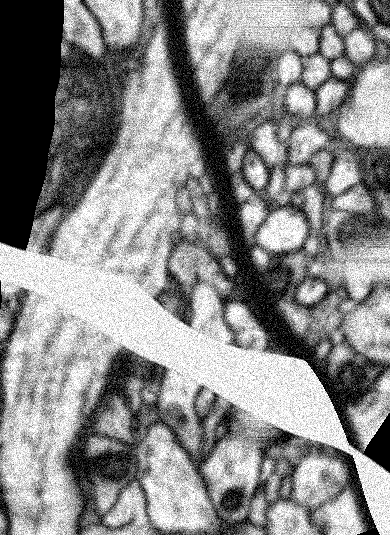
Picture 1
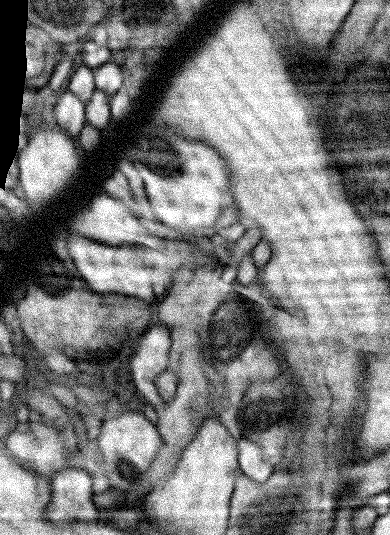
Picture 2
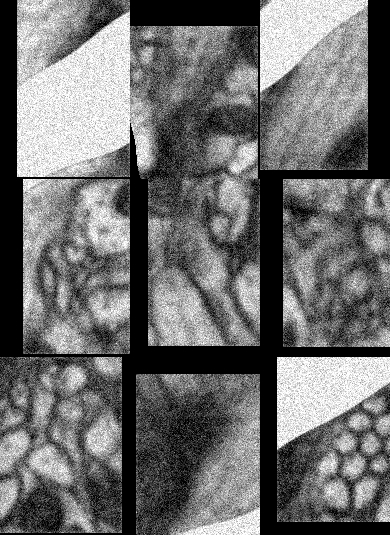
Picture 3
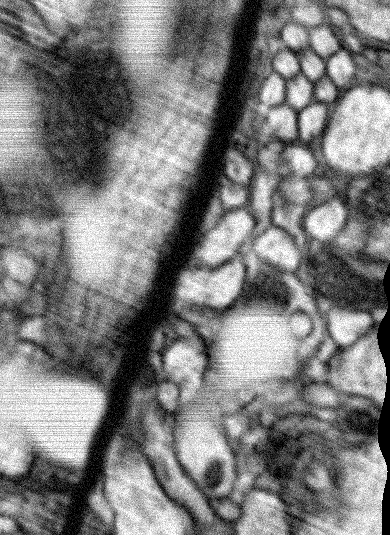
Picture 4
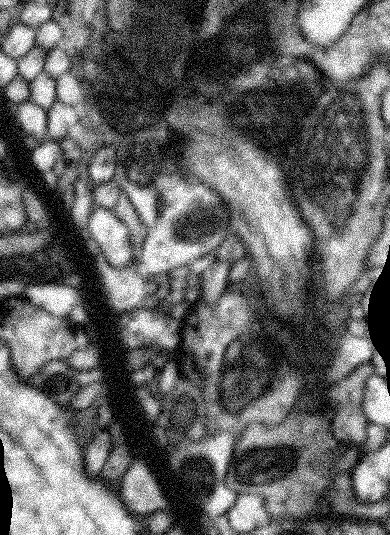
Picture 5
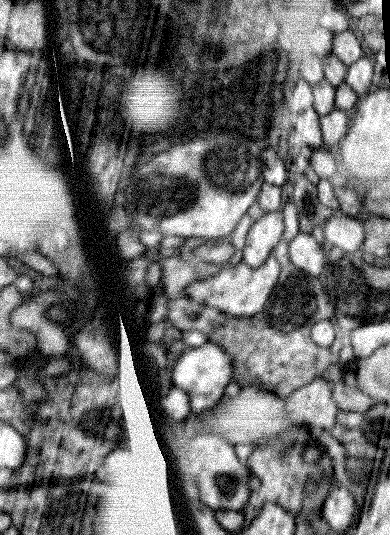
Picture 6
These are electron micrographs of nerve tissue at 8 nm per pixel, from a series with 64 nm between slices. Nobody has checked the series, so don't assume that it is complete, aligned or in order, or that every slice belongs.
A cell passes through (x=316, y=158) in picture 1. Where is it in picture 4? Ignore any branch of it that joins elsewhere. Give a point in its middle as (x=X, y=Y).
(x=324, y=190)

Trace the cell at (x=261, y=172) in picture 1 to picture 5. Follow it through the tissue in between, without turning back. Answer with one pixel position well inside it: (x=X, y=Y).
(x=102, y=166)

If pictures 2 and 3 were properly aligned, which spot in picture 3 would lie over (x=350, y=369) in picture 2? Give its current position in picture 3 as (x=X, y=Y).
(x=163, y=92)

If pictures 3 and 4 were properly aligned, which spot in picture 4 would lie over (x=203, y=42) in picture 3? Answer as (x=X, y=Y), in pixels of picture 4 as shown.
(x=84, y=347)

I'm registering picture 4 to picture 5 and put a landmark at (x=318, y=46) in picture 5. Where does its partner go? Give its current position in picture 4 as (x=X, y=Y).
(x=62, y=20)

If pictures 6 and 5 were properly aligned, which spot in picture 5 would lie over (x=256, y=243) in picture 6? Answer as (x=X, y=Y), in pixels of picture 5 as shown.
(x=118, y=238)

